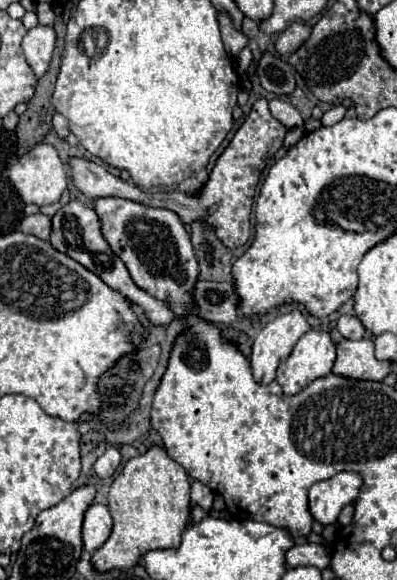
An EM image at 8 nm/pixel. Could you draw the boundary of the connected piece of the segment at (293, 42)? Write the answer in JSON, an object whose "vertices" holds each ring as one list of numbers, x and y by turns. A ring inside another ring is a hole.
{"vertices":[[295,22,285,32,279,34,275,48,277,48,279,54,287,54,289,56,291,52,295,52,309,38,309,34,311,34,311,26,309,24]]}

